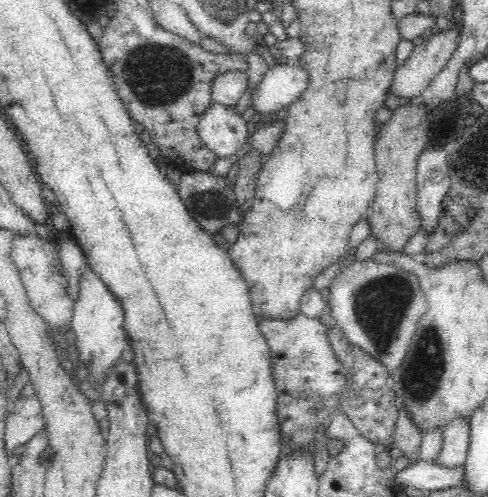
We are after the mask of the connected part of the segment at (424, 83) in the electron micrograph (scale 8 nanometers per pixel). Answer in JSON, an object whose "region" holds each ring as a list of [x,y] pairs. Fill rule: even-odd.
{"region":[[[455,28],[446,32],[434,32],[434,34],[423,42],[421,46],[413,48],[404,64],[397,66],[392,76],[391,86],[388,94],[396,95],[402,104],[418,99],[424,90],[428,88],[434,77],[448,64],[448,60],[456,50],[459,42],[459,35]]]}

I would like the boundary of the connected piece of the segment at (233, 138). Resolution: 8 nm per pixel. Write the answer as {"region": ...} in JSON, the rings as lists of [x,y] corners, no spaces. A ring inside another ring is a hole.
{"region":[[[216,103],[202,113],[198,132],[201,141],[216,158],[236,154],[248,138],[248,126],[244,117],[234,112],[234,106]]]}

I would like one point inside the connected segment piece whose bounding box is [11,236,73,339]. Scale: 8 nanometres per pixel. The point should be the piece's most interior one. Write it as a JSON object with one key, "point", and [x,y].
{"point":[34,257]}

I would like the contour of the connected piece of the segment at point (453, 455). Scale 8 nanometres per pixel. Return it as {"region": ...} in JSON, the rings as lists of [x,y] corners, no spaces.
{"region":[[[454,419],[448,428],[444,429],[440,455],[432,464],[454,470],[456,466],[465,464],[470,437],[469,421]]]}

